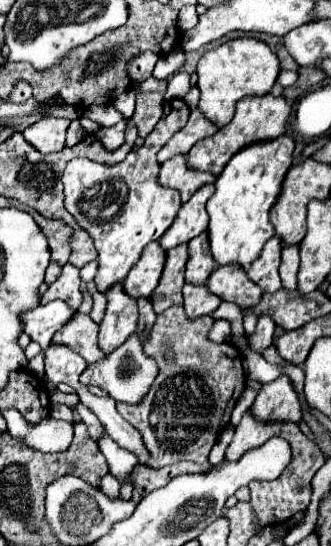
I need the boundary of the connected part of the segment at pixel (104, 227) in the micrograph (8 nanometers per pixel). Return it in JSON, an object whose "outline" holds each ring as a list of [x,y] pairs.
{"outline":[[[171,100],[167,102],[165,110],[165,116],[145,138],[145,144],[141,148],[131,150],[125,162],[117,166],[101,166],[97,162],[89,162],[87,158],[75,158],[65,168],[65,208],[77,220],[77,224],[93,238],[93,244],[99,254],[95,286],[101,294],[125,280],[131,266],[139,260],[143,248],[165,234],[165,230],[173,224],[181,208],[177,192],[165,190],[157,182],[157,174],[161,168],[157,164],[157,152],[167,142],[167,138],[171,138],[187,124],[189,108],[183,100]]]}

